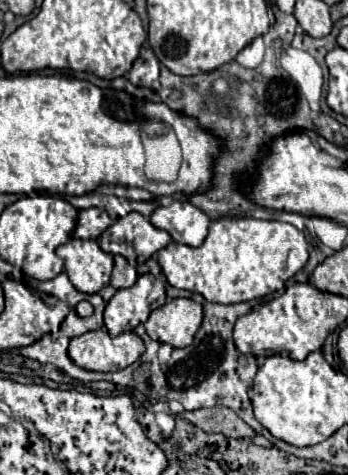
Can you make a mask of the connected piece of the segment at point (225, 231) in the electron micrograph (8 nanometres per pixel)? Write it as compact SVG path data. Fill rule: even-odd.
M219 218L199 248L171 242L157 252L167 282L201 294L209 302L237 304L285 290L285 282L309 260L305 234L293 224L257 218Z

